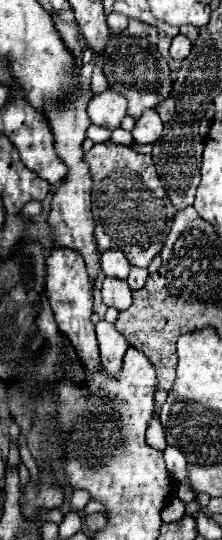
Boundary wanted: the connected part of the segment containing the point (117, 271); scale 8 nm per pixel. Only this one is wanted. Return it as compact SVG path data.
M108 249L108 251L102 253L102 273L106 277L126 279L128 269L130 269L130 263L120 249Z

